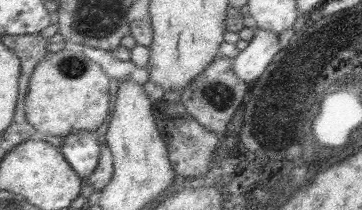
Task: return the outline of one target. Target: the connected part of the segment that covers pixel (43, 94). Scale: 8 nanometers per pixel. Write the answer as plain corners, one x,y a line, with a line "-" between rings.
62,49
49,53
33,69
25,97
25,116
35,130
54,137
66,137
74,131
96,131
110,113
110,78
94,61
81,51

